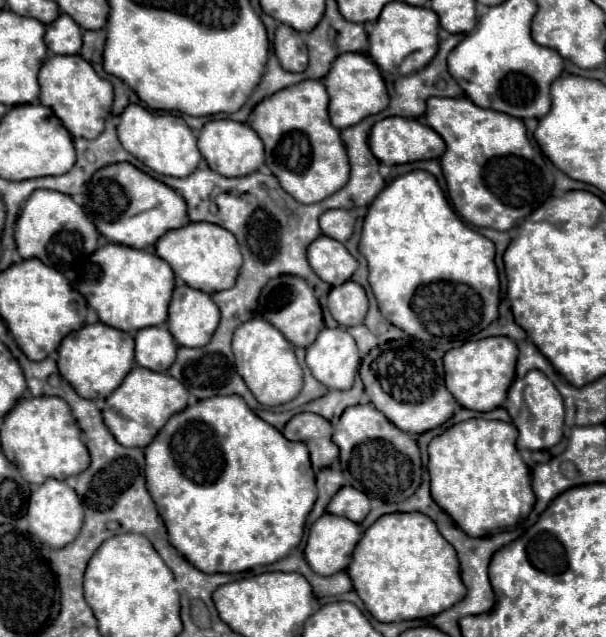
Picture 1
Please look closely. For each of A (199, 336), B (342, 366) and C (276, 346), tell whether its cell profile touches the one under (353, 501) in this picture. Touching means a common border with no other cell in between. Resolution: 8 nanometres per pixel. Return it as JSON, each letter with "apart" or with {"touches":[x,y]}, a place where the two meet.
{"A":"apart","B":"apart","C":"apart"}

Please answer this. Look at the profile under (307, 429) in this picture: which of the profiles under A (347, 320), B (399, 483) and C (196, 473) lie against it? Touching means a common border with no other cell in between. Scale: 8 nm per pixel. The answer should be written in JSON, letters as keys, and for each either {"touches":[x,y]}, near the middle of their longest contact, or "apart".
{"A":"apart","B":{"touches":[335,444]},"C":{"touches":[304,445]}}

